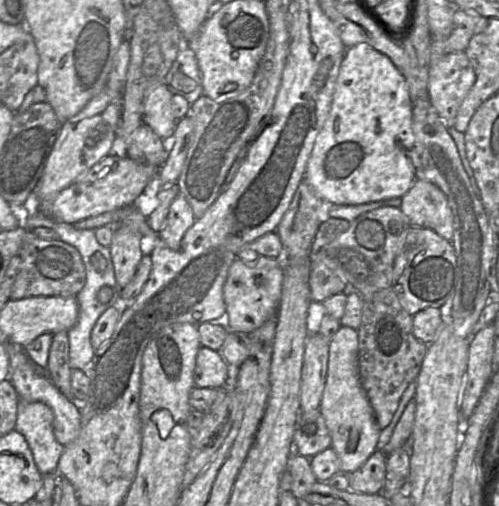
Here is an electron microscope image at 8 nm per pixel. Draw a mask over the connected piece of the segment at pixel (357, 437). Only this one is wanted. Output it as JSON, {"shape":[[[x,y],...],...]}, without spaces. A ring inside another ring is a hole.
{"shape":[[[341,326],[330,339],[328,369],[321,396],[319,412],[331,436],[331,447],[340,460],[340,472],[352,473],[359,469],[376,451],[380,428],[362,387],[358,366],[358,331]]]}

